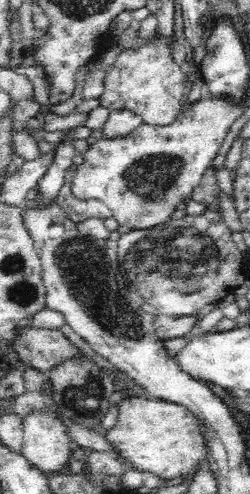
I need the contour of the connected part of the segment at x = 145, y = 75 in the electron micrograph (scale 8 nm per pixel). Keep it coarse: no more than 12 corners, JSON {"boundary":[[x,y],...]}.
{"boundary":[[168,41],[124,50],[106,67],[101,105],[166,125],[187,76]]}

